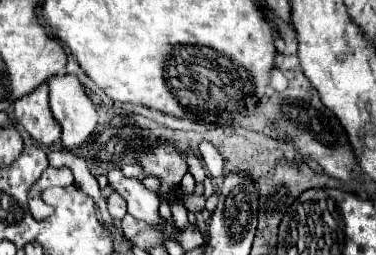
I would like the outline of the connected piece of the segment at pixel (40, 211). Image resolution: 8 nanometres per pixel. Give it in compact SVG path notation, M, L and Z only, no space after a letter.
M29 195L29 207L31 207L31 213L33 217L41 219L41 217L49 217L51 213L47 211L47 205L45 201L41 199L41 195Z

